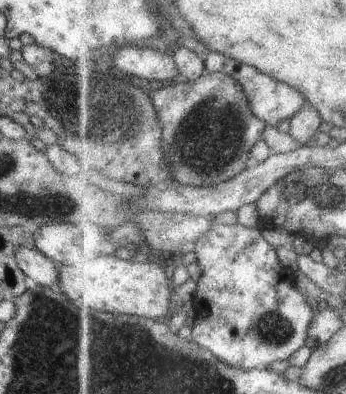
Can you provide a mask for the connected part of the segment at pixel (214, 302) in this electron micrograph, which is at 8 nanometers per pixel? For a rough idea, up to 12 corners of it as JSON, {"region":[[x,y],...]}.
{"region":[[216,224],[194,341],[234,367],[307,345],[317,313],[262,230]]}

